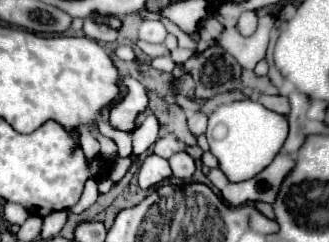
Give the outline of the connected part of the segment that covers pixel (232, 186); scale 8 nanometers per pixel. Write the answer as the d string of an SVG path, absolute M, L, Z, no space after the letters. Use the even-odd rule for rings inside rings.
M277 153L275 159L255 177L239 183L231 183L221 169L211 169L209 181L221 191L223 199L237 207L243 203L275 203L277 193L285 181L285 177L293 171L295 159L291 159L285 153Z

